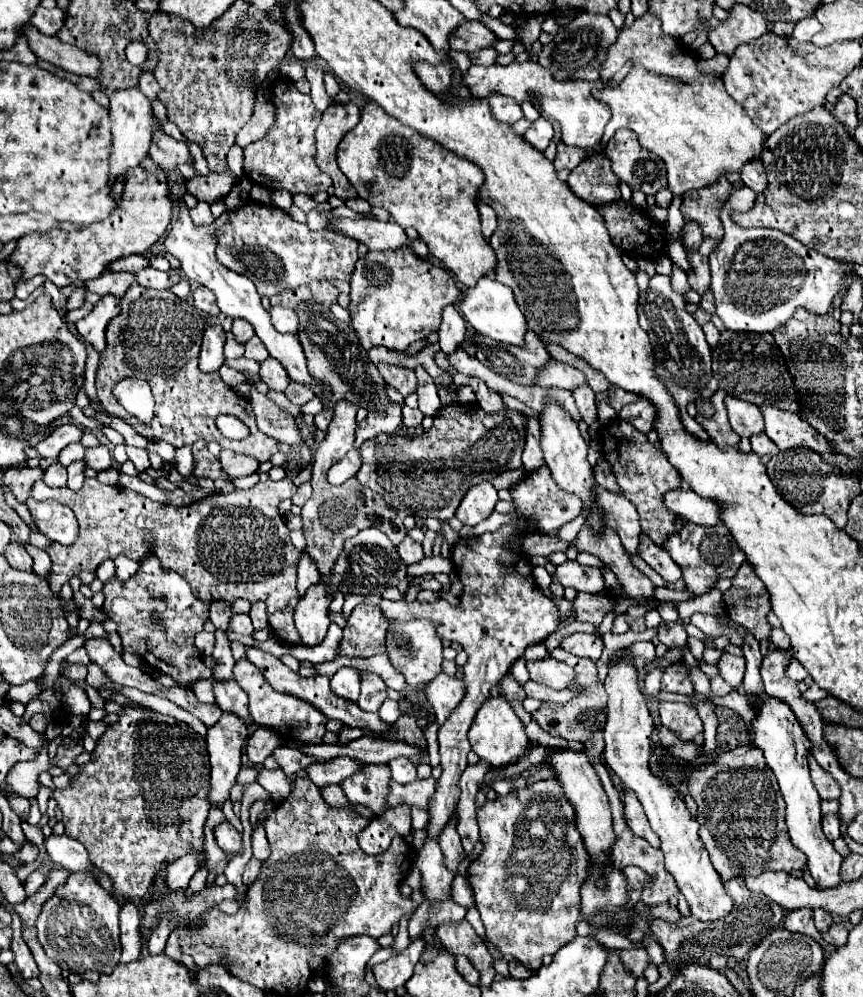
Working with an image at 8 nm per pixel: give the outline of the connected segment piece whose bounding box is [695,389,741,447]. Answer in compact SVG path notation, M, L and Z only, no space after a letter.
M717 389L709 399L715 407L713 417L703 417L701 413L697 413L695 421L701 421L703 429L709 433L709 437L715 439L715 443L721 443L721 447L739 447L741 437L737 437L737 433L731 431L731 425L727 421L727 411L723 405L725 395L727 395L725 389Z

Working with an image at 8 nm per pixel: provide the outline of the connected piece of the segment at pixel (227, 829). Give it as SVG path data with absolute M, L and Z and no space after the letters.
M223 821L219 823L215 829L213 829L213 835L215 835L215 841L217 845L225 851L225 853L241 853L243 849L243 843L241 843L241 835L235 831L235 827L229 823L229 821Z

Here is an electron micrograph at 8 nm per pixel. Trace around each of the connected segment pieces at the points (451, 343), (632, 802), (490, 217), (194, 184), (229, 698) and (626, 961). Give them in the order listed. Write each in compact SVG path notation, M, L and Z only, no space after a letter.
M455 305L445 307L443 323L439 327L439 349L449 355L455 353L463 341L465 341L465 321L461 319Z
M625 789L625 795L623 795L623 805L625 805L625 821L627 821L627 827L635 833L635 835L641 835L643 839L647 839L649 843L653 843L653 847L659 847L661 841L657 839L657 835L653 833L653 829L649 827L649 821L645 819L645 811L637 799L637 795L629 789Z
M477 201L477 209L479 209L479 215L481 215L481 231L483 231L483 237L489 239L493 235L495 227L497 227L497 215L495 215L495 211L489 205L485 205L481 201Z
M227 169L223 173L209 173L209 175L203 175L203 177L187 179L185 187L195 199L213 203L215 199L219 199L219 197L223 197L231 191L233 179L235 179L233 171Z
M213 679L213 693L215 693L215 703L223 711L233 711L241 719L249 717L247 695L245 695L245 691L241 691L241 687L235 683L235 679L227 679L227 681Z
M641 947L639 949L623 949L623 951L619 951L619 959L621 959L623 967L635 977L643 977L643 971L645 971L645 967L649 963L647 951L643 951Z

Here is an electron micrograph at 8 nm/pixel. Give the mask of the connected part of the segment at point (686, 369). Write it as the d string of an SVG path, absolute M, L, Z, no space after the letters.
M655 275L649 281L649 289L639 293L639 325L649 333L655 349L657 377L667 385L681 409L697 397L697 391L707 385L711 373L711 347L705 341L701 325L685 311L685 295L673 291L671 277Z

